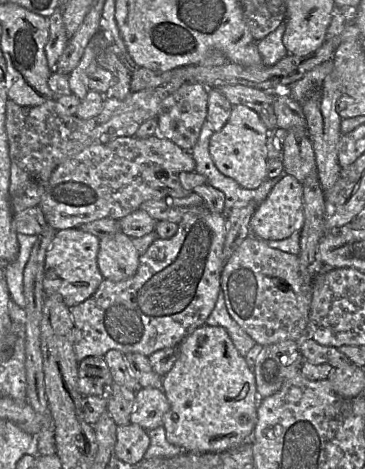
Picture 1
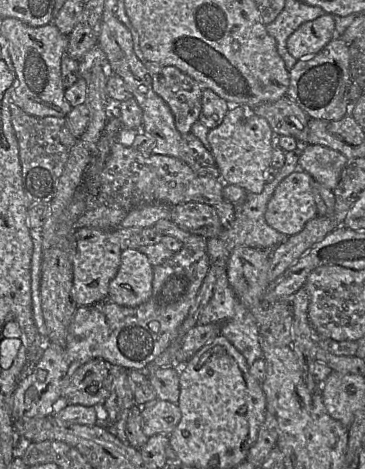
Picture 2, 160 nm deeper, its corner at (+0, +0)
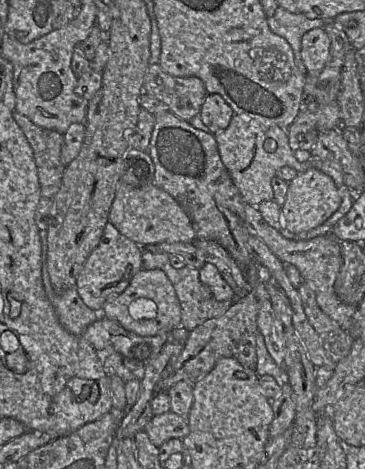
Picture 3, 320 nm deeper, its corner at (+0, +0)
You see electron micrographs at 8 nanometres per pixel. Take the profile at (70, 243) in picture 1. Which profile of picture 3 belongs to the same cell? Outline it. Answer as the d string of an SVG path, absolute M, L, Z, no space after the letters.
M108 221L98 245L88 256L77 277L77 292L86 306L101 312L106 301L122 293L132 277L141 269L143 269L141 246L121 234Z

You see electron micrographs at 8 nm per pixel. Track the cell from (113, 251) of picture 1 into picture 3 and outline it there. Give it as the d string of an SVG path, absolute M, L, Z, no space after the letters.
M160 269L138 271L122 293L106 301L101 314L140 336L171 333L181 323L181 307L175 289Z

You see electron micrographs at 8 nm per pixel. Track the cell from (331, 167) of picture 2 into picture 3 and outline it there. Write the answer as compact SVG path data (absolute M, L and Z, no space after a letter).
M234 114L224 130L213 134L221 161L247 204L256 206L263 201L273 200L271 180L276 176L276 172L284 166L292 167L298 173L311 168L318 169L328 175L338 188L345 186L342 171L331 162L314 156L311 156L306 162L299 162L289 146L287 131L281 126L264 125L253 118Z

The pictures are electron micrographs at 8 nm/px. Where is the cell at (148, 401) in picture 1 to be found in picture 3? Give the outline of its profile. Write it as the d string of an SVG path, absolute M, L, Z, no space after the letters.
M172 411L154 415L145 426L146 434L157 447L173 438L183 439L189 431L187 420Z

